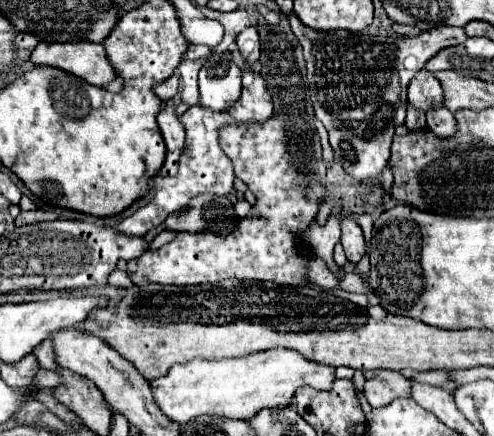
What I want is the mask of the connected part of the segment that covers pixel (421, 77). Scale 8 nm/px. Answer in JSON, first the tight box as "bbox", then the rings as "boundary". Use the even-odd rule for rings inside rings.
{"bbox":[408,69,444,111],"boundary":[[[426,69],[418,71],[408,87],[408,103],[412,103],[420,111],[428,111],[436,105],[442,105],[444,103],[442,85]]]}

